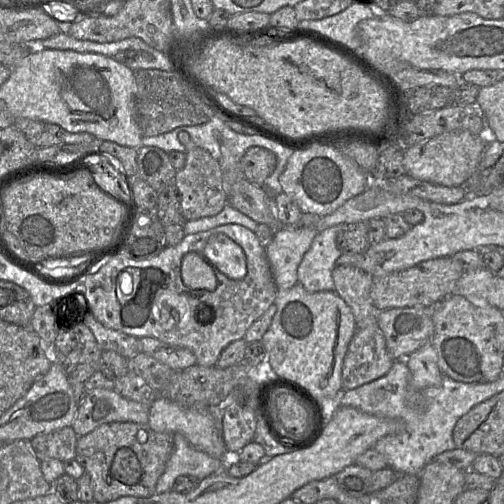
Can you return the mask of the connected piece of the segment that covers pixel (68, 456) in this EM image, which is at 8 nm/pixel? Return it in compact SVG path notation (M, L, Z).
M71 426L35 436L29 442L37 457L62 462L75 459L78 435Z

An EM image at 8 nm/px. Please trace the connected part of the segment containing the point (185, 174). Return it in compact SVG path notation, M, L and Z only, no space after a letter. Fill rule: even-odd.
M180 132L178 139L187 148L185 165L175 175L175 185L179 195L182 215L187 221L215 216L228 203L219 162L205 149L196 147L187 132Z

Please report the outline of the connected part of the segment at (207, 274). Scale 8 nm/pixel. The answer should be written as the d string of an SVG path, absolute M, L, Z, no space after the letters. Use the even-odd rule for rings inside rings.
M188 252L181 263L183 283L195 290L214 291L218 281L211 264L201 253Z

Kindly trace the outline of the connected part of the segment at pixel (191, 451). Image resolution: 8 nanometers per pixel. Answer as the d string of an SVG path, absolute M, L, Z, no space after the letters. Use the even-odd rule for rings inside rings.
M174 434L174 446L165 471L156 485L156 493L173 489L178 476L190 475L201 481L225 468L224 460L216 459L192 447L184 436Z

